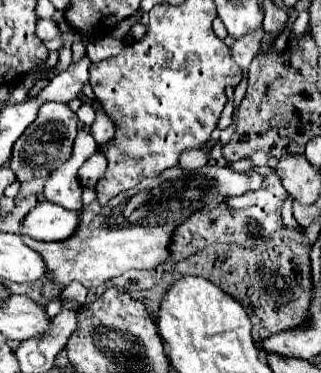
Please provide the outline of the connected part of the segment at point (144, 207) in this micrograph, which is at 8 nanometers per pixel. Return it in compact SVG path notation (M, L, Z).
M174 166L170 170L164 170L156 178L142 180L136 188L126 190L118 196L114 196L106 206L100 206L98 202L88 204L80 214L80 226L76 234L62 242L38 242L32 238L24 238L26 244L42 254L48 272L52 272L52 280L60 286L68 286L72 280L80 280L86 288L96 288L104 284L110 278L122 276L124 272L136 268L136 270L150 270L158 264L166 262L168 258L168 246L172 242L172 236L176 232L176 226L180 226L190 214L198 210L212 210L214 206L220 206L226 202L226 198L240 196L248 190L258 190L262 184L262 176L258 172L234 172L228 166L200 166L196 170L184 170L180 166Z

